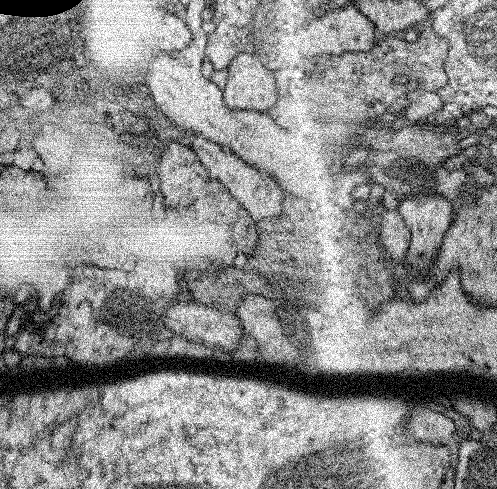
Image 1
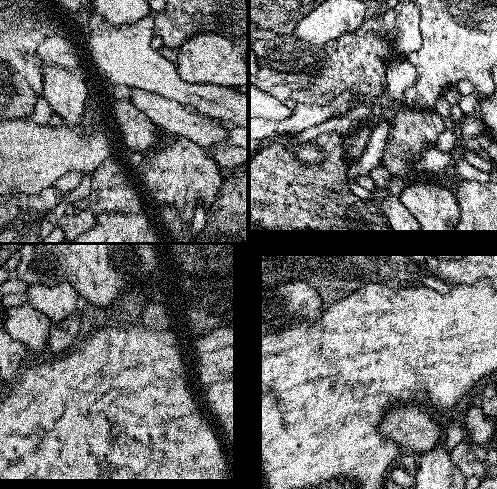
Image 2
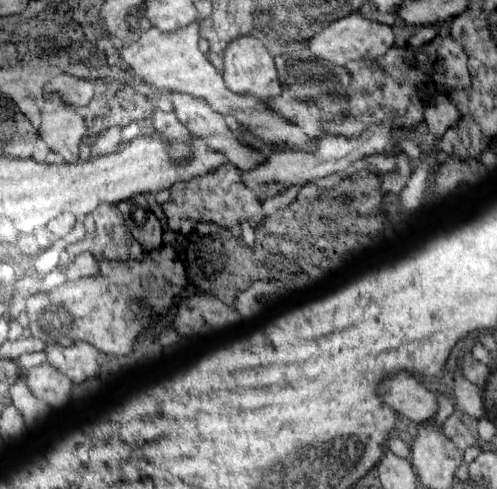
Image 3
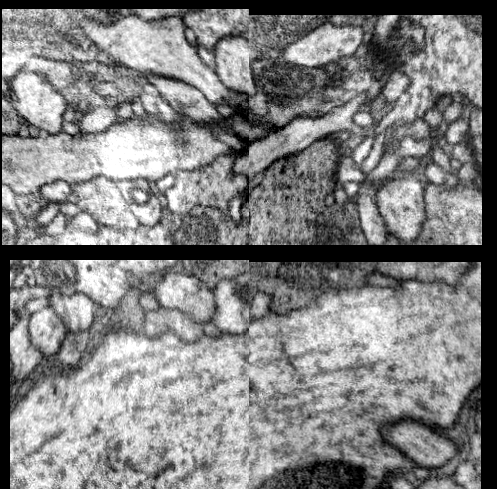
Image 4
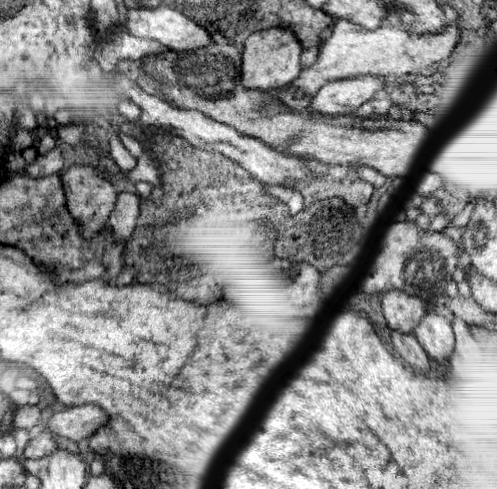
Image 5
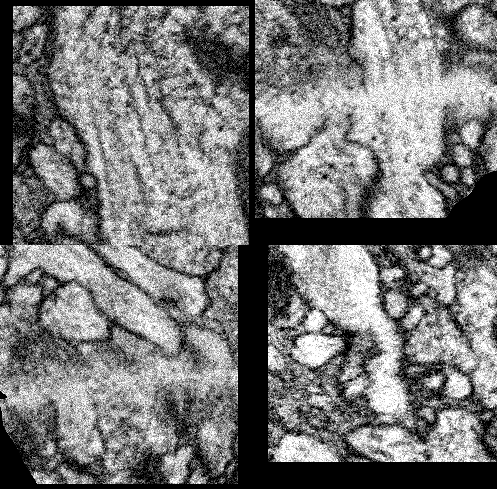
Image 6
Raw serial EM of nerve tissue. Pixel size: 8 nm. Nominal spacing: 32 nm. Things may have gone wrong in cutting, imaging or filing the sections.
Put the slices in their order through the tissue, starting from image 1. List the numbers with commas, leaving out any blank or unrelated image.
1, 6, 2, 3, 4, 5

